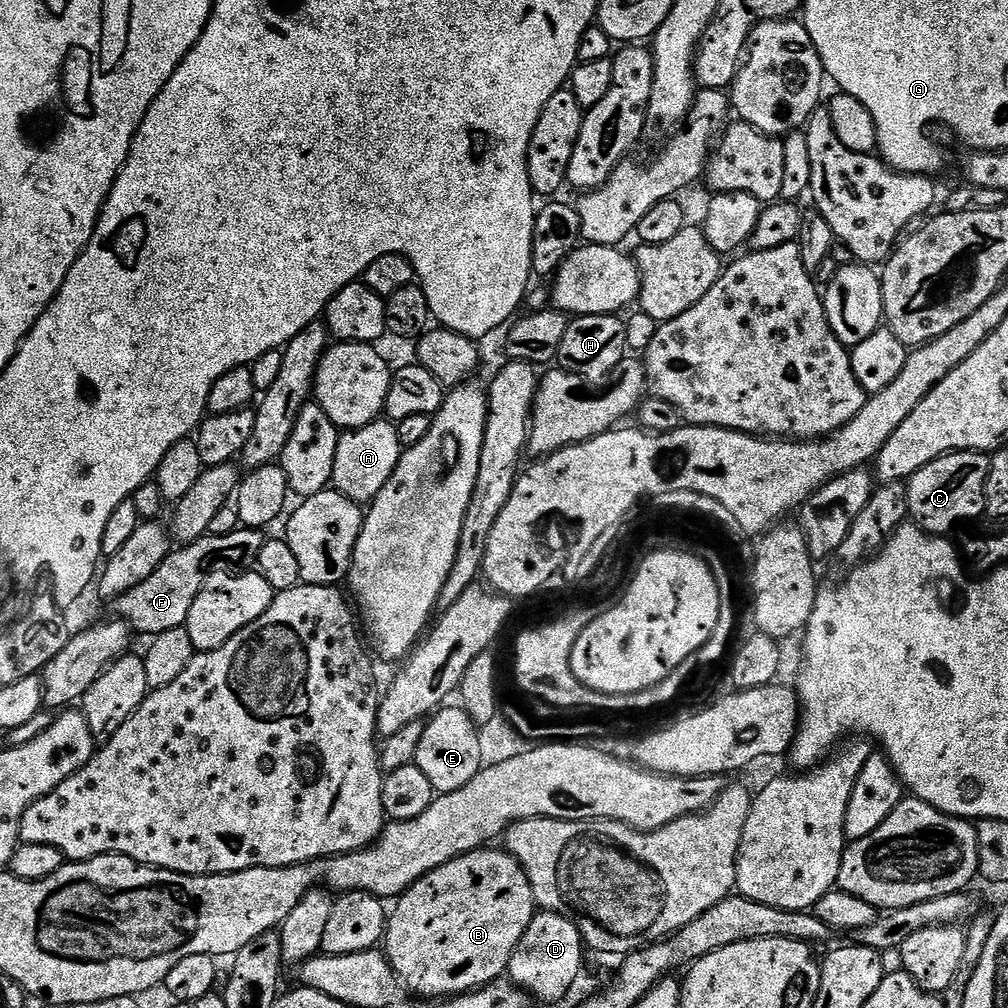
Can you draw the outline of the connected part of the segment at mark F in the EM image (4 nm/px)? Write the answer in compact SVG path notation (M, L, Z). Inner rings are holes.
M241 526L225 536L207 535L195 540L193 544L177 547L168 553L162 566L158 566L158 570L154 570L154 574L150 574L146 582L138 582L134 590L126 590L126 594L116 597L115 615L139 635L141 632L145 638L157 636L166 630L185 627L190 606L194 606L194 598L198 598L209 576L215 572L251 569L256 563L256 555L262 550L265 539L263 531Z

